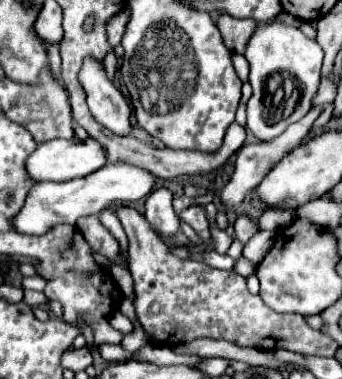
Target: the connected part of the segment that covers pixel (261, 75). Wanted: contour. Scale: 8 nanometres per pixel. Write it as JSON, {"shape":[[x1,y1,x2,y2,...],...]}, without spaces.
{"shape":[[273,19,257,23,247,43,245,59,251,67,249,83,253,87,253,97,247,103,247,129,259,141,269,141,281,135,291,123,299,121,311,109,311,99,319,87,323,51,297,27]]}

